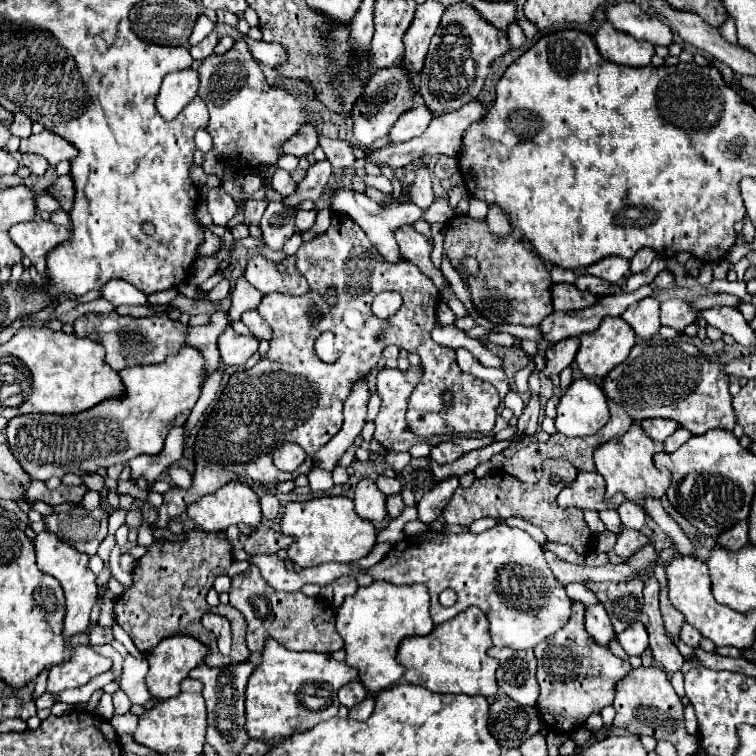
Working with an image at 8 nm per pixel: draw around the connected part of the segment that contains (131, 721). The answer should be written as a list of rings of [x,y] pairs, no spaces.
[[[127,713],[120,717],[114,716],[111,723],[118,735],[126,733],[134,734],[138,726],[138,719],[139,716],[129,715],[129,713]]]

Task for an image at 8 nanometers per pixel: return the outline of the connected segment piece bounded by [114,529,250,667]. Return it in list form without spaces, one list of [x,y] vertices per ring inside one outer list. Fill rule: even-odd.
[[[194,529],[188,533],[188,541],[164,541],[162,547],[156,541],[148,553],[138,561],[138,565],[132,571],[132,585],[122,591],[122,595],[116,599],[114,615],[116,623],[132,637],[134,645],[148,653],[152,651],[164,637],[172,635],[192,635],[200,639],[208,647],[208,655],[204,657],[204,663],[210,667],[224,667],[230,663],[240,663],[250,657],[250,651],[246,647],[246,619],[244,615],[230,607],[230,605],[218,605],[210,607],[206,603],[206,593],[212,588],[218,575],[224,575],[232,565],[232,543],[228,541],[226,533],[206,533],[200,529]],[[204,613],[218,613],[226,617],[232,625],[232,651],[230,655],[222,655],[216,647],[214,633],[204,629],[200,619]]]

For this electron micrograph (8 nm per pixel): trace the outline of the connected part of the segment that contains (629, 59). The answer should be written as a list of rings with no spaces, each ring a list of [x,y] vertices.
[[[602,23],[594,35],[596,47],[606,61],[630,67],[650,65],[654,55],[654,45],[648,41],[638,41],[632,35],[614,29],[608,23]]]

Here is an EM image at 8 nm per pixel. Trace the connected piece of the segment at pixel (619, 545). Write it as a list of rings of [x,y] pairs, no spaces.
[[[622,529],[622,533],[618,535],[618,541],[614,545],[616,555],[620,557],[632,557],[638,549],[642,549],[644,545],[648,545],[650,539],[646,535],[642,535],[640,531],[632,531],[632,529]]]

